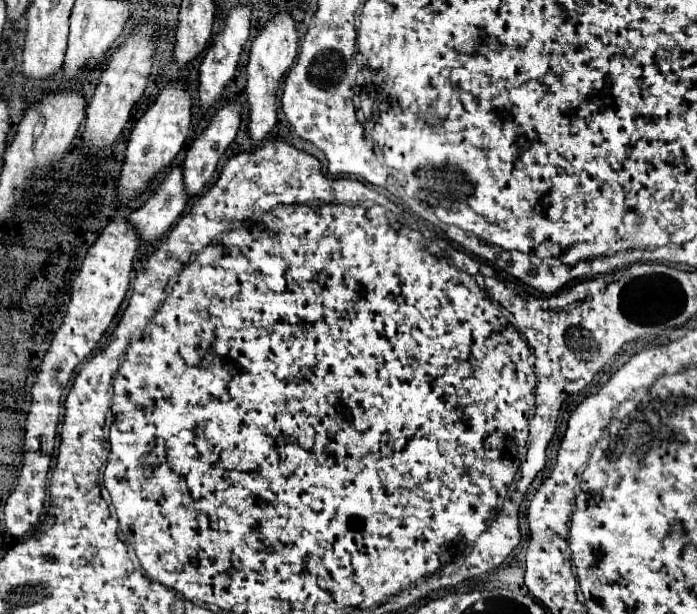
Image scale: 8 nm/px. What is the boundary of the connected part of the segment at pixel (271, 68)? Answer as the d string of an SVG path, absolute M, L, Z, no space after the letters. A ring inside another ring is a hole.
M286 13L274 15L264 31L254 39L250 49L250 61L246 67L246 103L248 103L248 137L258 143L276 125L276 91L282 75L290 69L298 55L298 33L294 29L294 19Z

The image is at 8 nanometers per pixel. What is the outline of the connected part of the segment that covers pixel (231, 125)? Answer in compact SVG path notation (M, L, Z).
M232 101L228 105L224 105L222 109L218 109L214 113L214 117L210 119L210 125L206 127L206 131L194 141L194 145L190 147L188 155L186 155L186 161L182 165L182 173L184 173L184 187L186 187L186 193L188 197L196 197L200 195L200 191L204 189L204 185L212 179L216 167L218 167L218 161L220 157L224 155L224 151L228 149L228 145L234 141L236 133L238 133L238 127L240 127L240 103Z

